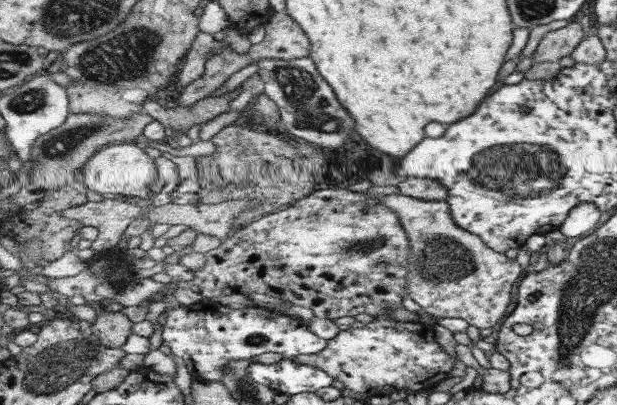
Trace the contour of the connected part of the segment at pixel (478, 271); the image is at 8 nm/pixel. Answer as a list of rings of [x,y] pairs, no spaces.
[[[401,193],[377,196],[375,201],[393,209],[400,218],[408,237],[412,253],[408,257],[408,295],[434,317],[460,317],[479,330],[493,327],[507,311],[509,291],[517,285],[524,271],[514,259],[497,253],[469,230],[461,229],[452,221],[448,203],[423,201]]]

